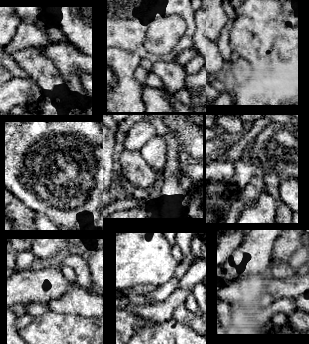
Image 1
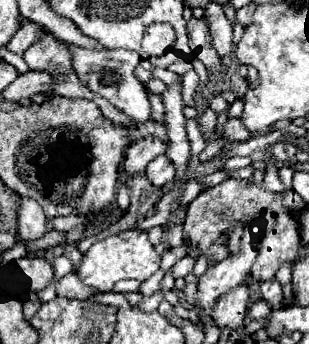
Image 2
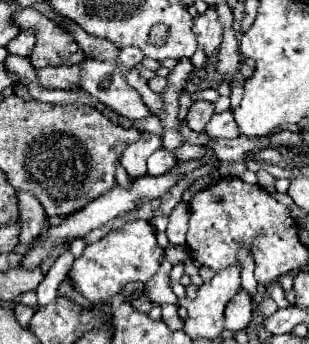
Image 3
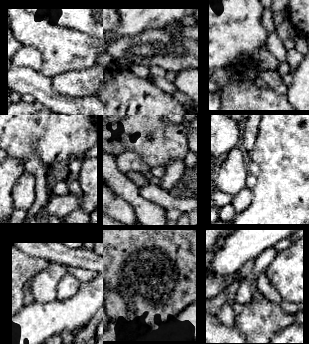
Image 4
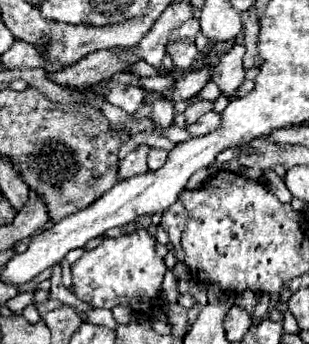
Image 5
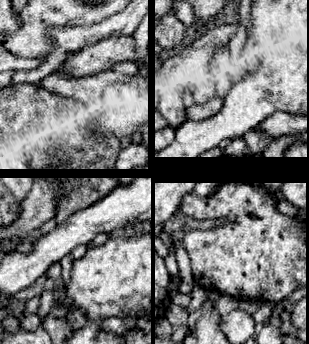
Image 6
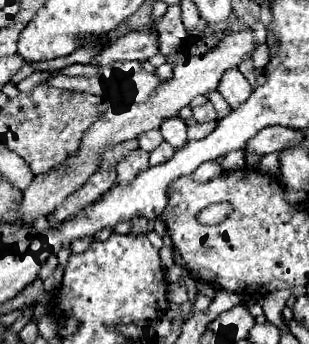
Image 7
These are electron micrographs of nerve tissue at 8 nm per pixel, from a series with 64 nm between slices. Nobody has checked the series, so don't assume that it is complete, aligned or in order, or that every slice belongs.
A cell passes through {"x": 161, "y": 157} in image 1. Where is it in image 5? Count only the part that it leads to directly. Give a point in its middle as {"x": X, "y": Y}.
{"x": 158, "y": 159}

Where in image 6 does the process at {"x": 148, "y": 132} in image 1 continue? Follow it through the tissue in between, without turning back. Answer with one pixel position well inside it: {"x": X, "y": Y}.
{"x": 136, "y": 156}

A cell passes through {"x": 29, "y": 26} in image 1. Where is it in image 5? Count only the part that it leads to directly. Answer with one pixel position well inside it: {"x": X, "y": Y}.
{"x": 21, "y": 56}

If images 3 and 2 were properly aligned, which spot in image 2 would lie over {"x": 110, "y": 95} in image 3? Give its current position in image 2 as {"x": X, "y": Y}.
{"x": 112, "y": 89}

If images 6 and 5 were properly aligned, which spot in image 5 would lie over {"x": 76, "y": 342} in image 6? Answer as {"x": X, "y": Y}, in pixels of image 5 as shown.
{"x": 74, "y": 336}

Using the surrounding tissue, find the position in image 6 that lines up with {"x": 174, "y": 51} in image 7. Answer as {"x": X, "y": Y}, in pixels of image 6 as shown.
{"x": 168, "y": 39}

